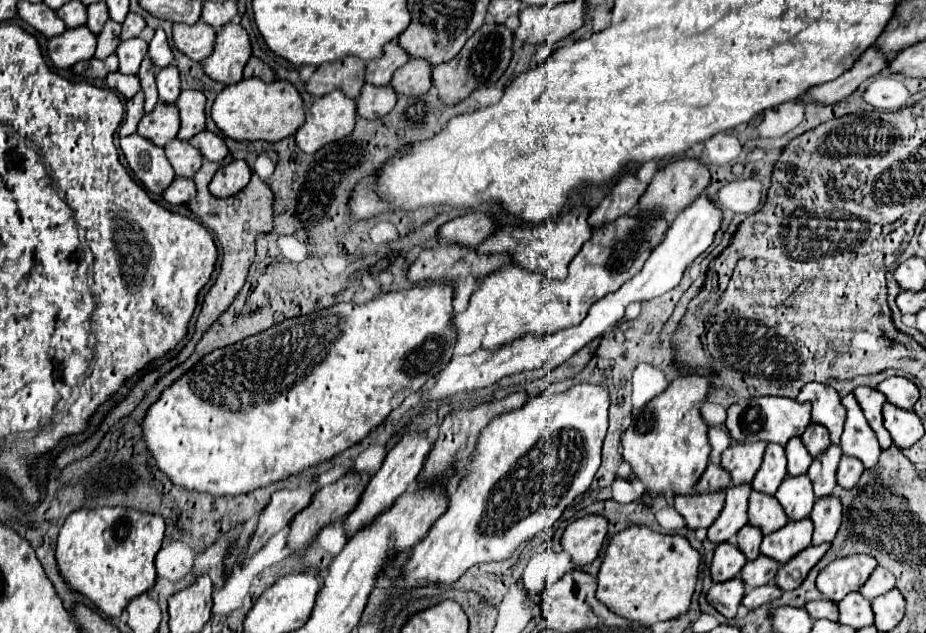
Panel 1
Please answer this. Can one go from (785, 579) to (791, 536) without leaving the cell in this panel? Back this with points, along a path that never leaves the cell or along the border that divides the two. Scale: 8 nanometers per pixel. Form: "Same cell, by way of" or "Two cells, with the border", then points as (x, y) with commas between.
Two cells, with the border (780, 565), (790, 561), (792, 557), (807, 549), (811, 544)

